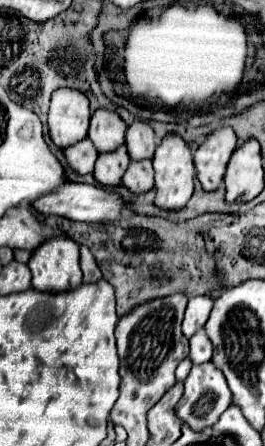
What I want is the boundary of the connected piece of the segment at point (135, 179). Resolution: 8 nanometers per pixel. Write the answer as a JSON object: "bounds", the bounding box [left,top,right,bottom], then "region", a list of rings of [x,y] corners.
{"bounds":[123,159,153,193],"region":[[[141,159],[141,161],[131,161],[125,175],[123,175],[123,185],[129,187],[135,193],[149,191],[153,187],[153,165],[151,159]]]}

